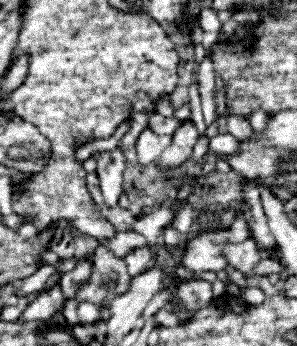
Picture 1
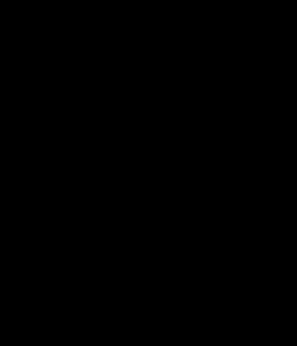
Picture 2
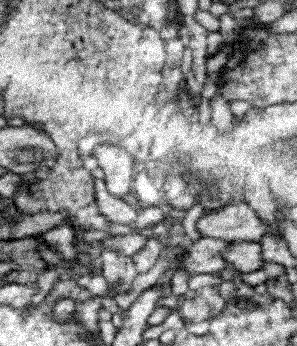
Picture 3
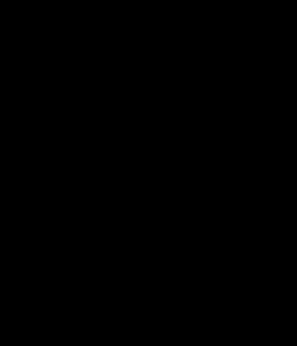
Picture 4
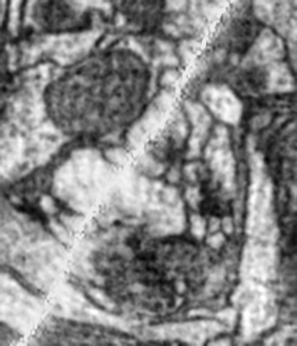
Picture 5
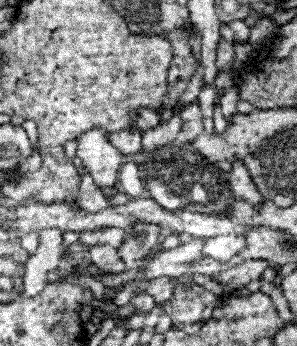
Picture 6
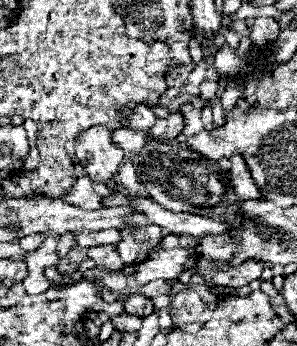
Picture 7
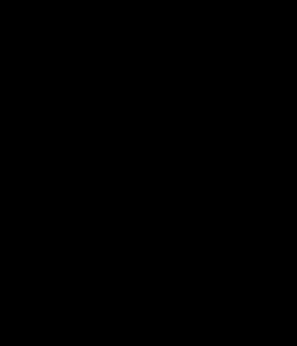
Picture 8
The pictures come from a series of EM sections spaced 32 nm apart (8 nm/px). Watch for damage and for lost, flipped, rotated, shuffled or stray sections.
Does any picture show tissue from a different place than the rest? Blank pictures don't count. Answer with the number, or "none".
5

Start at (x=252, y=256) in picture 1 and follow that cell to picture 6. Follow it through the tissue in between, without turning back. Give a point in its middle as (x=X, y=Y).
(x=225, y=248)

